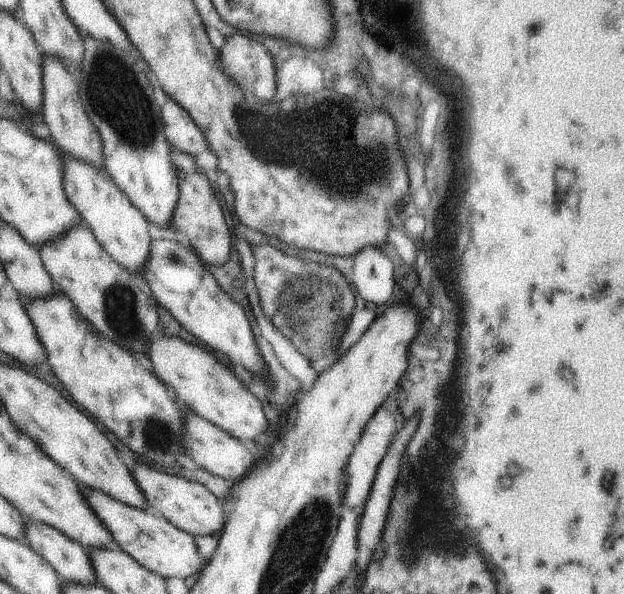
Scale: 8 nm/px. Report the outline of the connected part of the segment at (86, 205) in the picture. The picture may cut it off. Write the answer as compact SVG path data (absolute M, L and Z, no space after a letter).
M57 145L56 150L60 152L62 158L64 190L74 210L78 210L84 224L120 266L130 274L140 274L150 258L150 244L153 241L148 234L149 220L130 202L103 168L96 170L92 164L72 158Z

